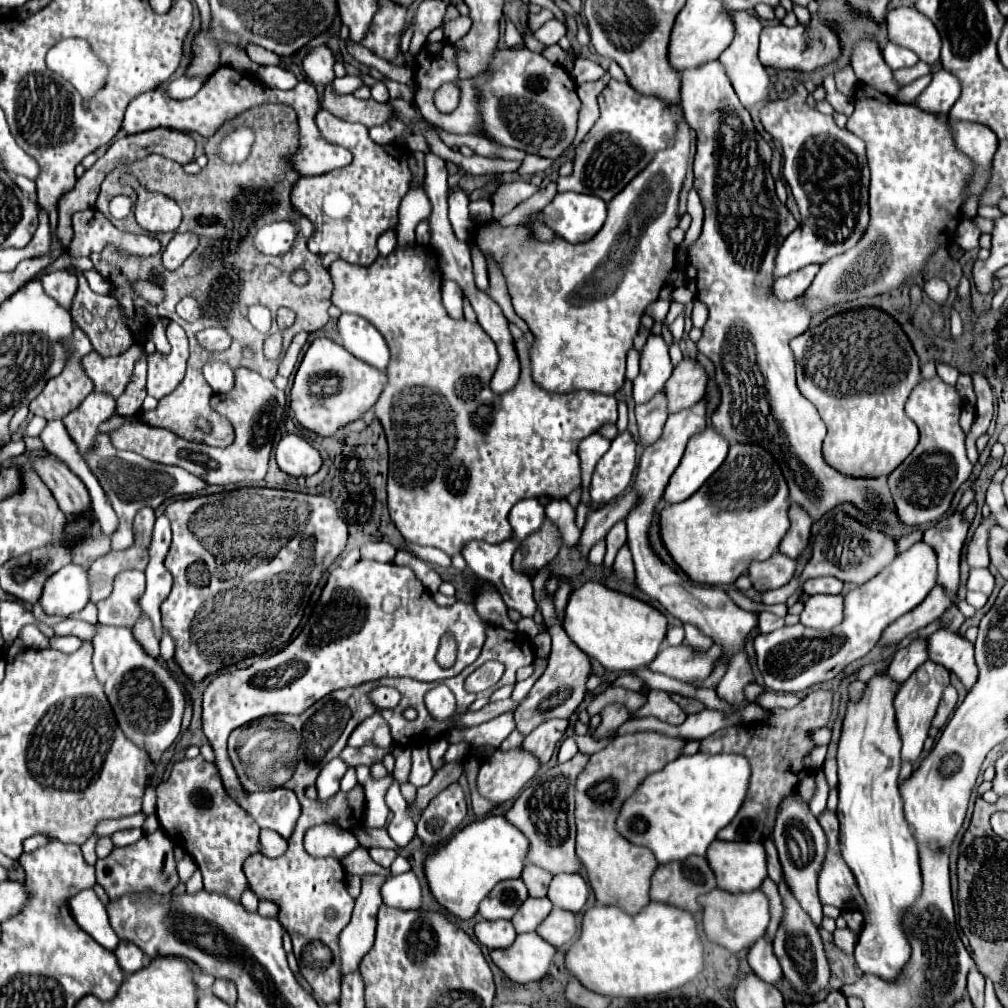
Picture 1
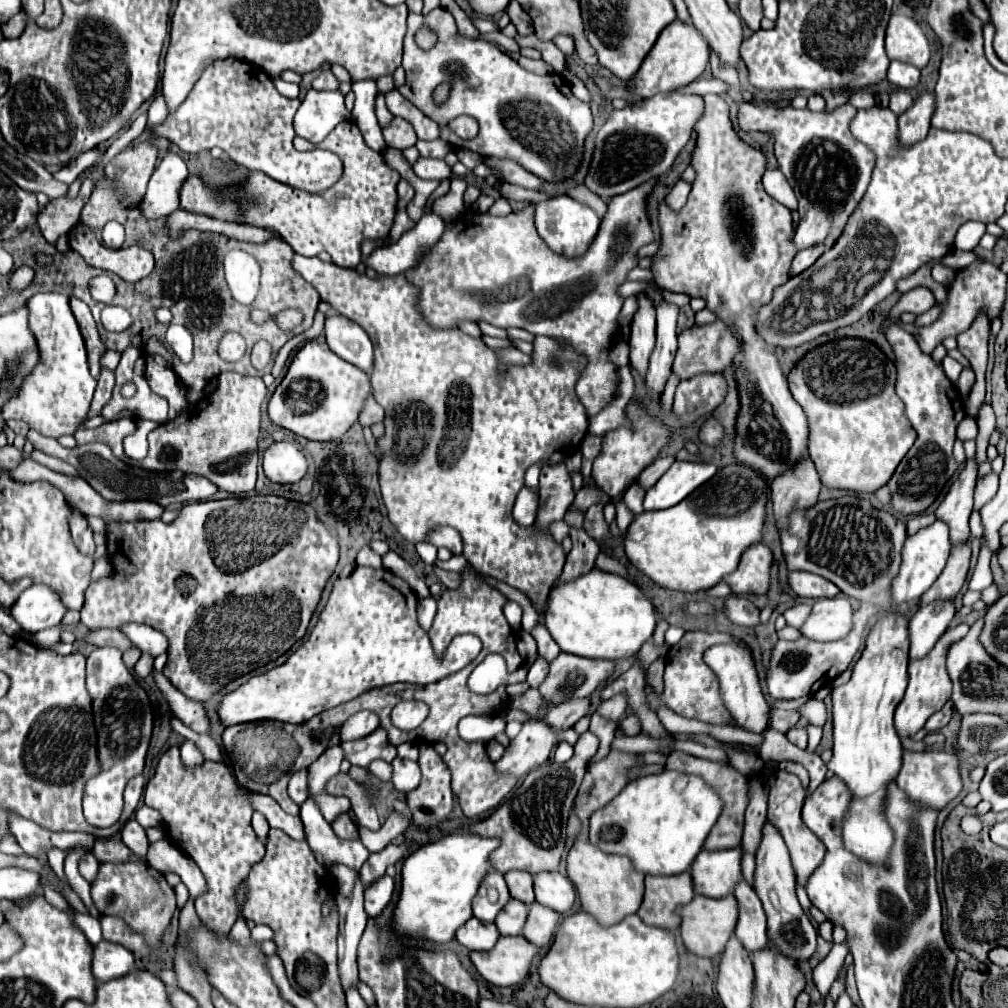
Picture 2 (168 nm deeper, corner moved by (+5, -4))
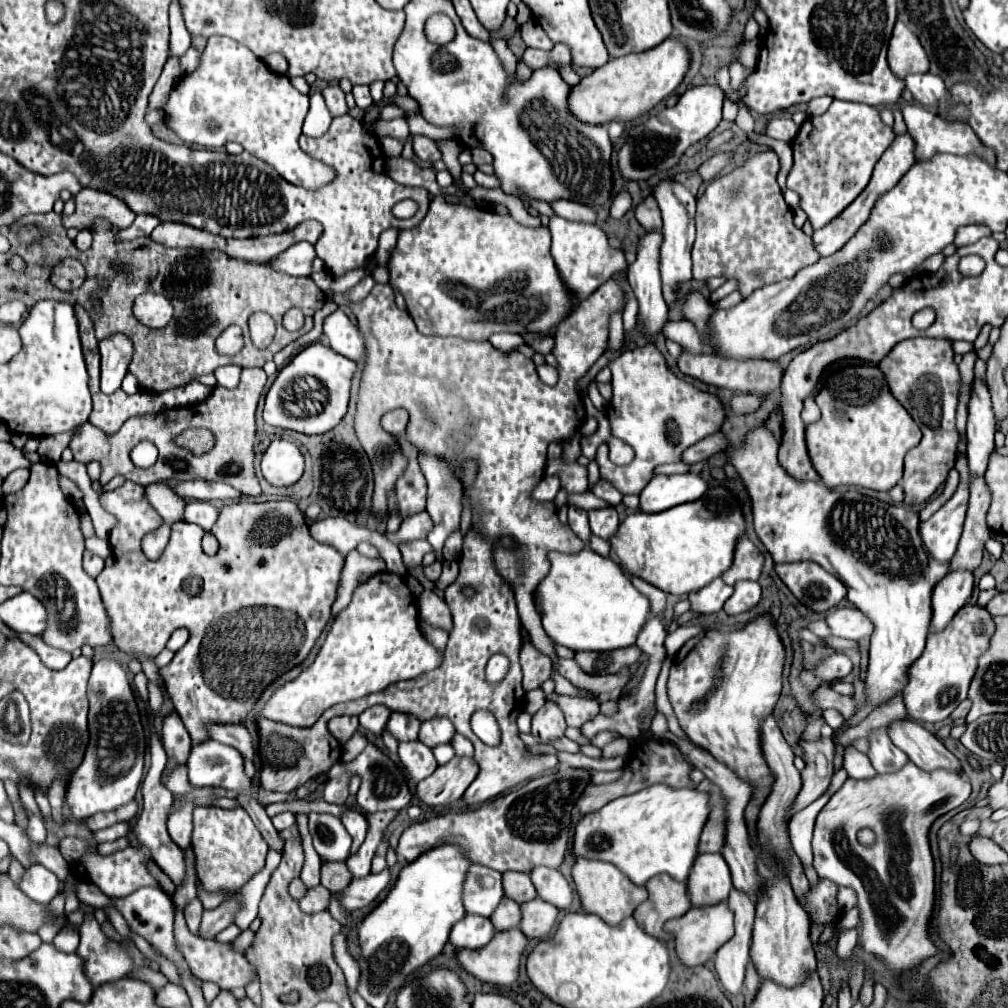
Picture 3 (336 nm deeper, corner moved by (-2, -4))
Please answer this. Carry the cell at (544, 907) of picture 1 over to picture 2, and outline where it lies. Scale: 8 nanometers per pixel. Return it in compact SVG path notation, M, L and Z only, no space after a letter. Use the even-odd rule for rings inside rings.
M510 900L506 908L498 914L496 926L502 936L518 936L522 934L522 926L526 924L526 914L530 912L530 906L518 900Z

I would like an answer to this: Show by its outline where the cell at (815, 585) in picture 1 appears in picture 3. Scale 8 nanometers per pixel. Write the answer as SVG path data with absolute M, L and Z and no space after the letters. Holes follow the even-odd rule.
M815 562L775 564L775 572L791 594L813 612L827 612L835 608L847 594L841 580Z

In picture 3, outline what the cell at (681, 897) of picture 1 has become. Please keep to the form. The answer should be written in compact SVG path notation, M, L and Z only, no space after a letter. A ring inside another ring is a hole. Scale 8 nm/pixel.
M667 874L655 876L647 882L649 898L633 912L633 918L645 932L653 934L655 938L661 938L661 942L669 940L669 934L663 932L663 924L671 918L679 918L691 908L689 896L687 896L687 884L675 882Z

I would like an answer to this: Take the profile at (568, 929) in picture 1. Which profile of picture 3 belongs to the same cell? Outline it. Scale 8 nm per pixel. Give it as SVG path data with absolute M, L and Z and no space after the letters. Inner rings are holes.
M533 898L531 902L521 904L521 922L519 928L527 938L547 940L557 922L559 910L541 898Z

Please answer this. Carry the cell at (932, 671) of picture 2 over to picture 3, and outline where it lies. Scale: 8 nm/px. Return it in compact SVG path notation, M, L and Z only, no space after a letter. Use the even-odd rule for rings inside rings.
M965 604L953 616L953 622L941 634L929 634L925 652L909 666L909 682L903 690L907 712L919 722L941 722L949 718L957 704L967 698L969 682L977 672L977 662L983 650L989 650L989 638L993 636L995 622L987 608L977 604Z

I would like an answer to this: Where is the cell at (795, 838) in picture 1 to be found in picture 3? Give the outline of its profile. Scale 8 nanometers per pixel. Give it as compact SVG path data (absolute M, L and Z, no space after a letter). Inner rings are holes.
M819 738L815 742L799 740L799 746L803 750L803 760L807 762L805 770L801 772L803 788L797 794L795 802L795 812L805 808L807 804L815 802L831 784L833 778L833 754L835 754L835 744L829 738Z

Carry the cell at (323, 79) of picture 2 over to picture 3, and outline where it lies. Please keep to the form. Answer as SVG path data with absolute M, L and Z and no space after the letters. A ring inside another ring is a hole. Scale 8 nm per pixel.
M329 84L325 90L323 90L323 98L327 102L327 108L333 116L343 116L349 112L347 108L347 102L345 102L345 94L341 92L341 88L337 84Z

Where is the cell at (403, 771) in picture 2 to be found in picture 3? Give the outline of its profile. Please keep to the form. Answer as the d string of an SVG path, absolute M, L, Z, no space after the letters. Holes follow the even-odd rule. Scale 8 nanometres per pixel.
M421 740L399 742L399 758L401 766L407 770L409 780L419 782L437 770L437 760L433 756L433 748L425 746Z

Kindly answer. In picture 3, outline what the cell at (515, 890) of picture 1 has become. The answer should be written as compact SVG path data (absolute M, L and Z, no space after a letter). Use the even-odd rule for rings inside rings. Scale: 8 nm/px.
M473 864L467 870L465 886L463 886L463 900L465 910L469 914L479 914L489 918L497 904L503 898L501 874L481 864Z

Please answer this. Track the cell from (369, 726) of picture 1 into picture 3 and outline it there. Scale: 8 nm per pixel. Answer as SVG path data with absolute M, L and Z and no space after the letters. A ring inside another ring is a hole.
M377 704L377 706L371 706L365 712L361 712L359 714L359 722L367 732L381 734L383 728L385 728L385 722L389 720L389 714L391 714L391 710L387 706Z

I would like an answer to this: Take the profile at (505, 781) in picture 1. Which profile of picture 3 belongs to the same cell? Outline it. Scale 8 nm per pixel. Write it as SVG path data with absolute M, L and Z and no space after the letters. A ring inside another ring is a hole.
M545 702L545 706L539 708L533 716L533 734L539 736L543 744L549 744L553 738L563 736L565 728L565 718L555 702Z

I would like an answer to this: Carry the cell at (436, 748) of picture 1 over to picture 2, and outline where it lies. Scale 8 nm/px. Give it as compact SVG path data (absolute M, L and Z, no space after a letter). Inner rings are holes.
M432 744L418 746L418 764L422 782L416 790L408 792L406 802L412 812L412 822L418 828L430 828L444 822L454 808L454 794L450 788L450 770L442 756L436 754Z

